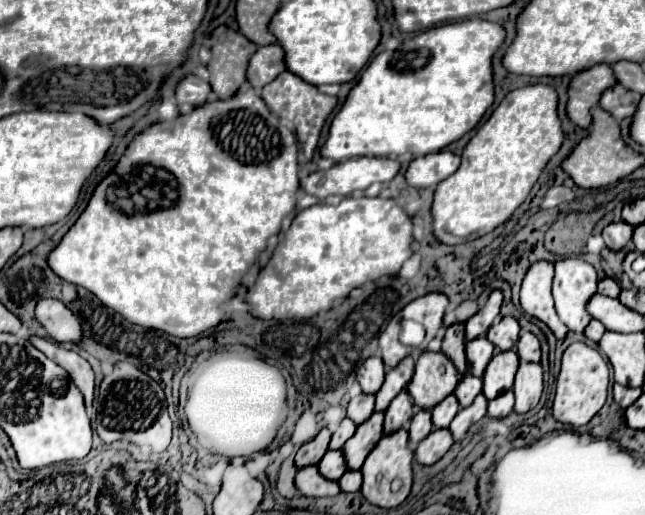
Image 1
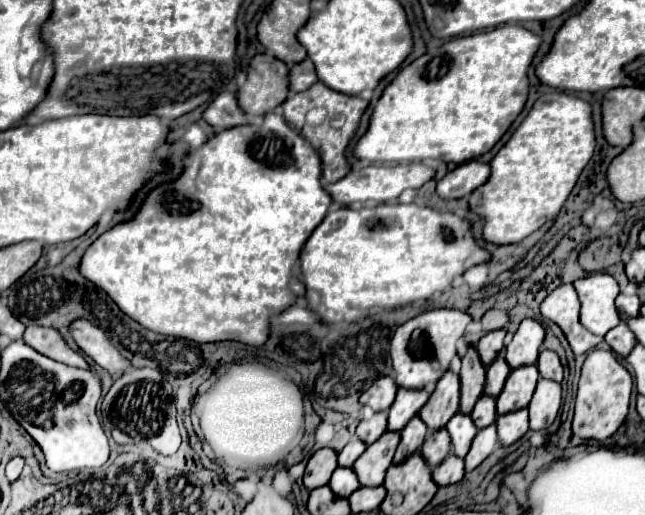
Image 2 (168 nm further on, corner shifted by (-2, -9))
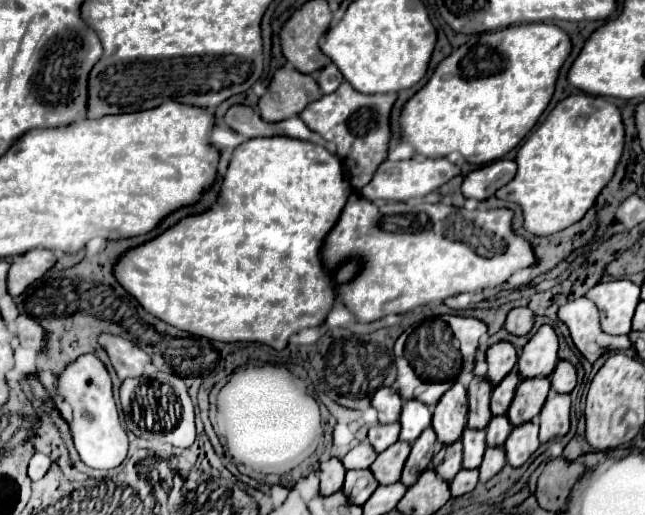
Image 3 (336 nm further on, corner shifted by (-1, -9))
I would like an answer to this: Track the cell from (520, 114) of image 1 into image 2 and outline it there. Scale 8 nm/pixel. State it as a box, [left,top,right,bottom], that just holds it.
[468,93,594,245]

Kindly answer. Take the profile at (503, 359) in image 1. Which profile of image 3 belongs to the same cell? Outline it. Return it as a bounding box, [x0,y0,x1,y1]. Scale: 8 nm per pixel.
[507,377,551,425]

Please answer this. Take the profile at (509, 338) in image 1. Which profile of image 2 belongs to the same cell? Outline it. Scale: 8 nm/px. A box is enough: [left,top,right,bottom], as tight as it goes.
[504,319,544,369]

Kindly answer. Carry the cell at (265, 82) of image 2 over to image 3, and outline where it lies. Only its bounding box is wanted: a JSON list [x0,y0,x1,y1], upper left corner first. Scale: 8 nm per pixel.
[259,67,323,123]

